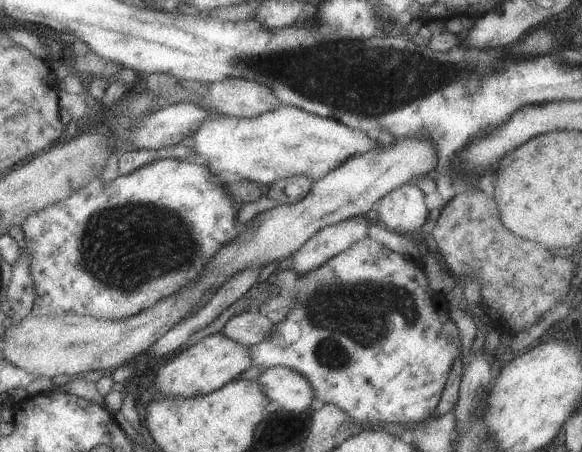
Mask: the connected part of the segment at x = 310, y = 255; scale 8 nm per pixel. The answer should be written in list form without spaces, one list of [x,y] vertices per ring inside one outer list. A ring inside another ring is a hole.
[[[365,214],[318,231],[293,255],[291,269],[303,276],[320,268],[338,253],[367,238],[371,223]]]

